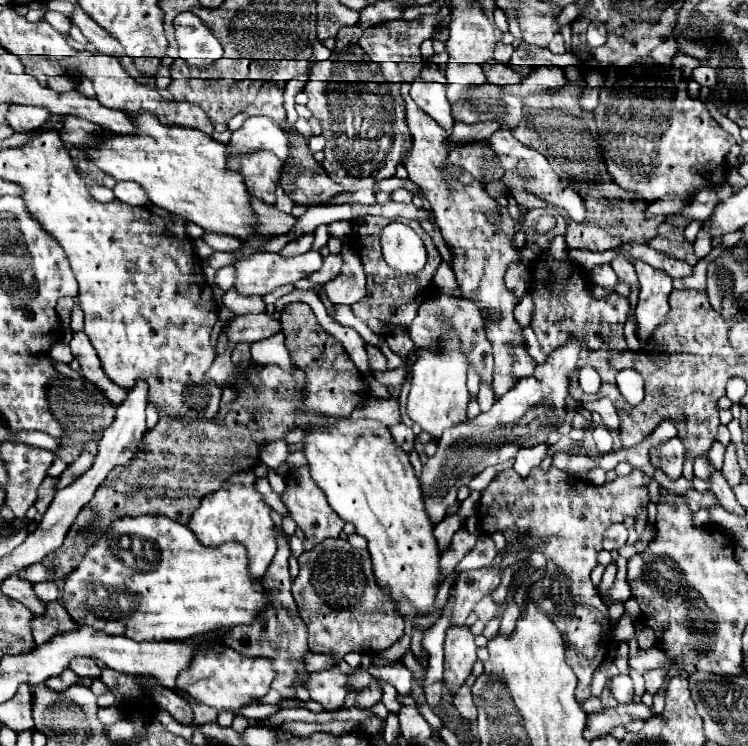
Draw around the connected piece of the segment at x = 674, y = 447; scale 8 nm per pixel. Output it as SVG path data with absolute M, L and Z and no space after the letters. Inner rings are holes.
M678 437L666 441L658 449L660 457L660 469L670 477L670 479L680 479L682 477L682 463L684 463L684 445Z

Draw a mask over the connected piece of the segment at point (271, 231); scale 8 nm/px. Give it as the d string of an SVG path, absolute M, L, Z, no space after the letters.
M250 199L250 207L258 219L256 233L260 233L260 235L284 235L296 223L296 219L292 215L278 211L274 205L260 203L258 199Z

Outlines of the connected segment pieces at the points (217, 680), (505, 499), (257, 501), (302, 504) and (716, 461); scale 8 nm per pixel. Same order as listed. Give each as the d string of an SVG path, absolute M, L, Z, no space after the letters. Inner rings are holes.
M222 647L220 651L200 649L196 653L196 659L192 661L192 667L184 671L184 675L180 675L176 683L204 705L210 705L218 711L230 711L236 715L242 707L256 705L270 691L272 679L274 679L274 669L268 659L244 657L232 647Z
M536 467L536 469L532 469L528 479L522 479L514 469L508 469L504 473L500 473L488 485L488 489L482 491L482 499L480 499L480 507L478 507L478 515L476 515L482 533L492 535L492 533L500 531L500 533L504 533L506 539L522 537L524 539L522 545L532 547L532 551L544 553L544 557L548 559L544 579L540 579L532 587L528 587L526 599L528 597L534 599L536 607L540 607L540 611L544 611L554 621L558 631L562 633L562 637L566 641L566 661L578 677L578 687L576 687L576 699L578 701L586 701L590 697L592 673L606 659L606 653L608 653L608 647L610 647L610 641L612 641L608 607L602 601L598 589L592 585L590 571L598 563L596 557L602 551L604 531L612 523L624 521L626 515L634 517L636 509L642 503L648 503L648 491L642 485L644 477L646 475L642 471L632 471L626 477L616 477L612 483L596 487L596 485L590 485L590 483L584 483L584 481L574 481L576 477L572 477L564 471L558 471L556 467L550 467L548 473L544 473L540 467Z
M232 485L228 491L216 491L202 499L200 507L192 513L192 519L188 523L188 529L196 535L200 543L206 547L220 547L222 543L234 541L246 547L248 553L248 569L252 579L260 579L268 565L272 563L272 557L276 553L276 539L274 539L274 523L270 519L270 507L262 501L262 495L256 491L254 485Z
M300 467L296 471L292 471L286 479L288 487L286 487L286 493L282 495L282 501L286 503L288 511L290 511L290 517L296 521L296 525L304 531L306 539L312 541L312 545L318 545L322 543L324 539L328 537L338 537L342 533L342 527L344 527L344 521L336 515L336 511L332 511L332 507L328 505L326 501L326 495L318 491L316 483L312 483L310 479L310 471L308 467Z
M714 441L712 443L712 447L710 447L710 451L708 451L708 461L720 471L720 467L722 467L722 463L724 463L724 451L726 451L726 447L722 445L722 443L718 443L718 441Z

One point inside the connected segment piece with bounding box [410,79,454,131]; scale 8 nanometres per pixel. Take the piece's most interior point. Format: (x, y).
(431, 97)

